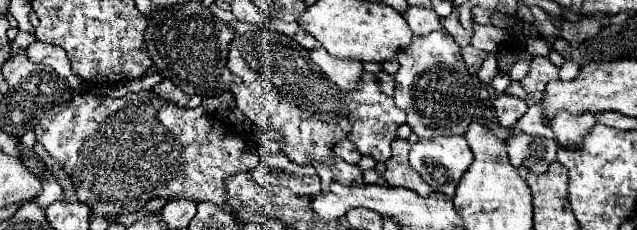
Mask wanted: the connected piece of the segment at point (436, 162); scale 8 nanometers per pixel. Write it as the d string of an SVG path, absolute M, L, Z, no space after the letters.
M435 137L435 139L419 139L411 145L411 167L433 187L433 191L439 191L443 195L453 197L455 189L463 177L463 173L469 169L473 161L473 153L465 141L465 137Z

